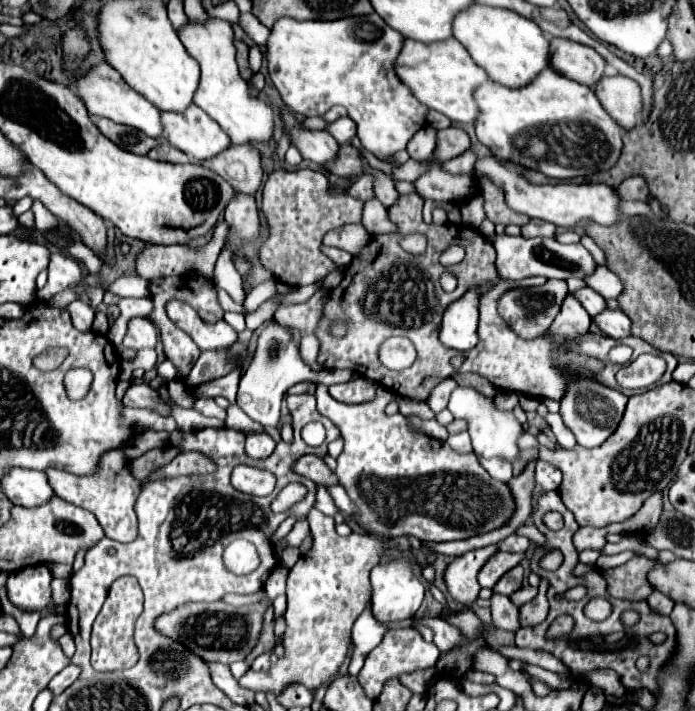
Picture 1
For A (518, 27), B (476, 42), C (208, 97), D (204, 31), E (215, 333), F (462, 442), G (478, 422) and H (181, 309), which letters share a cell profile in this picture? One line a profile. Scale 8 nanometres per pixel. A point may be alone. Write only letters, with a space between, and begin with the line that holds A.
A B
C D
E H
F
G

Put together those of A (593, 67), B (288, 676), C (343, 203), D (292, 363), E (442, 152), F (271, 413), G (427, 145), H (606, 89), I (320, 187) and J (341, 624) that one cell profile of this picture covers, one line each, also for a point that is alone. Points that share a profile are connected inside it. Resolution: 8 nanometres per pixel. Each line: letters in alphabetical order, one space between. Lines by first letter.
A
B J
C I
D F
E
G
H

